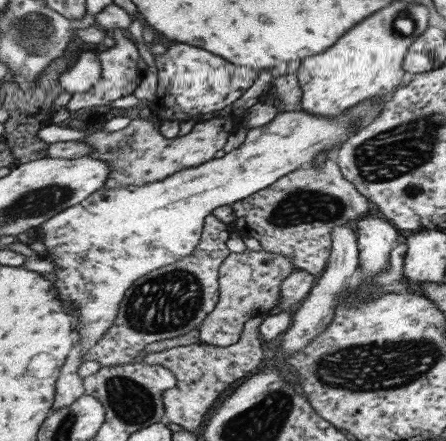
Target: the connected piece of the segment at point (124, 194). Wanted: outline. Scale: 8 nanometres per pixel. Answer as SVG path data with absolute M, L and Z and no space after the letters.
M385 93L374 101L349 108L347 115L339 115L336 118L311 115L301 109L277 112L270 122L249 129L243 142L237 148L221 153L204 164L183 168L163 180L141 186L128 184L119 188L98 189L86 196L85 200L81 200L81 204L69 206L37 226L41 228L37 234L37 240L42 240L46 246L43 255L55 264L53 288L55 288L58 299L63 302L61 306L63 308L71 307L78 312L77 318L75 318L77 322L73 322L73 326L77 324L77 328L79 328L77 344L71 348L71 352L65 360L65 366L61 368L59 382L55 382L55 400L53 400L53 408L50 412L67 407L84 395L82 379L77 375L77 368L83 362L82 356L111 326L125 290L135 279L141 278L146 272L176 263L181 257L187 256L197 246L203 219L211 214L211 211L217 206L244 199L255 191L268 187L269 184L280 179L281 176L285 176L288 172L311 165L311 161L317 154L324 150L329 150L329 154L334 155L340 144L356 131L354 122L360 118L369 118L367 120L369 122L375 118L392 93Z

